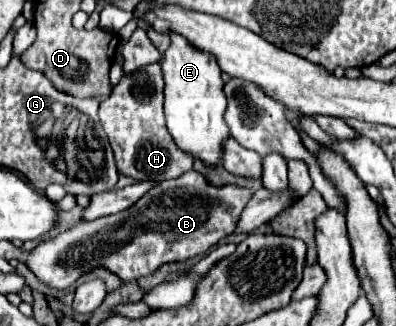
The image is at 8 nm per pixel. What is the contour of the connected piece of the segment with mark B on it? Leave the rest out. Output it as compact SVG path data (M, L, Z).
M190 170L180 178L164 180L146 192L134 204L134 212L130 208L92 222L80 222L72 230L42 242L30 254L22 250L18 260L24 260L42 282L56 290L66 290L84 272L100 264L118 274L124 282L132 278L138 280L140 276L154 272L164 262L182 262L206 252L210 246L230 236L236 230L238 216L242 214L242 208L246 208L250 196L254 196L254 190L248 186L214 186L204 174Z

